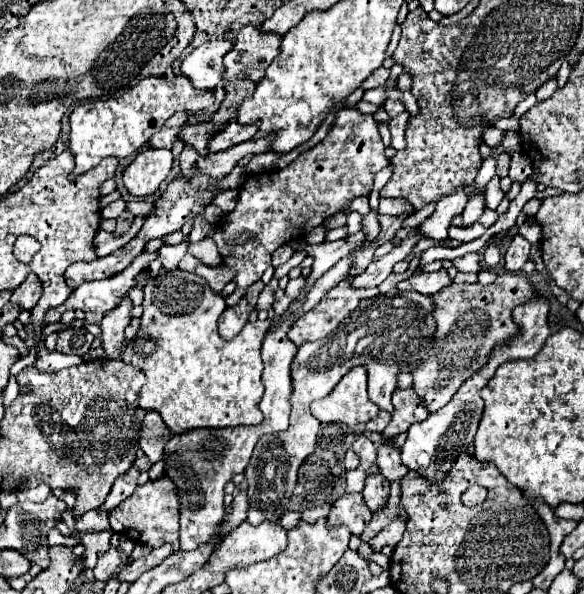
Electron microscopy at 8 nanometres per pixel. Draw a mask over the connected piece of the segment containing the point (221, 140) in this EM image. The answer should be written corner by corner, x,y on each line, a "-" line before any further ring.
232,120
220,134
216,134
216,136
208,142
208,150
210,150
210,152
222,152
222,150
232,148
232,146
236,146
236,144
240,144
240,142
250,140
254,134
256,134
256,126
254,126
254,124
242,126
242,124
238,124
236,120

